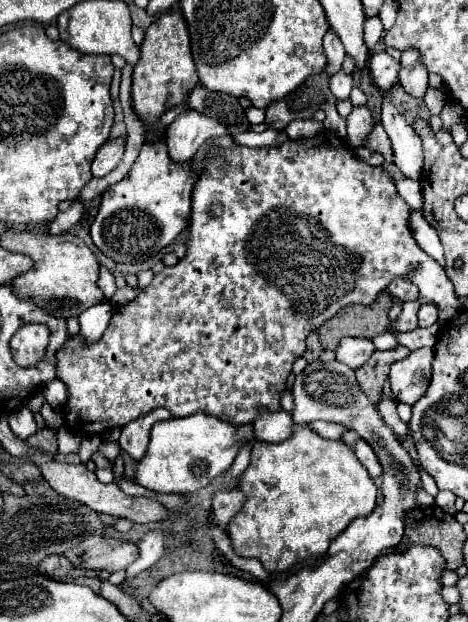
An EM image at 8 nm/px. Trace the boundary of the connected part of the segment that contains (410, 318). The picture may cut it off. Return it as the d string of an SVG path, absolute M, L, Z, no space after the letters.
M404 302L402 304L402 314L398 316L396 324L392 326L392 330L398 332L412 332L418 328L418 310L420 310L420 302Z

